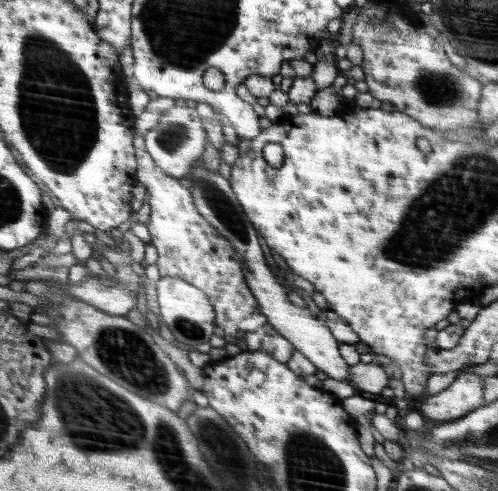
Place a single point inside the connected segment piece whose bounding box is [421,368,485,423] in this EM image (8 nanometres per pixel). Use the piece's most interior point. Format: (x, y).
(466, 393)

